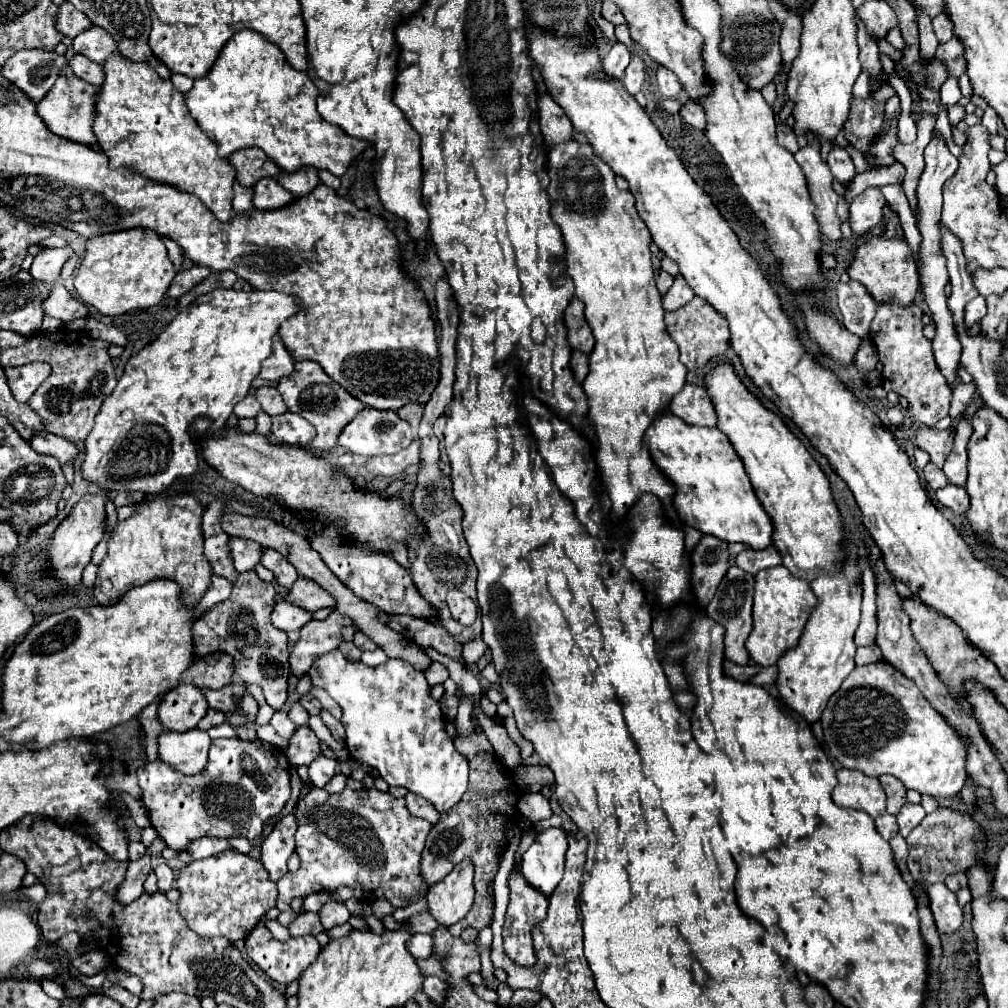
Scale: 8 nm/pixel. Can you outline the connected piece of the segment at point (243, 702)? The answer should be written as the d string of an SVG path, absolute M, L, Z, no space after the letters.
M235 681L223 689L205 691L207 703L211 709L217 709L221 713L239 713L239 715L251 715L255 717L259 711L259 703L253 699L253 695L247 693L245 685Z

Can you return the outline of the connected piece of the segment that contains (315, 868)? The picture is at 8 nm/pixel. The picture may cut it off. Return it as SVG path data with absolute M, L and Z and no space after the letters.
M311 789L311 793L297 805L299 829L297 829L297 855L301 857L301 867L297 873L287 873L279 885L277 909L289 909L295 897L307 897L319 891L335 891L337 887L351 887L359 903L373 903L375 899L387 899L395 909L417 903L427 893L427 883L421 877L421 851L425 839L431 831L431 823L415 817L407 811L405 799L395 799L389 793L377 789L349 789L341 793L327 793L325 789Z

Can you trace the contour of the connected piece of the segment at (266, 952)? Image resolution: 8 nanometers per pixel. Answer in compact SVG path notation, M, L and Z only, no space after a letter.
M259 923L259 927L251 931L251 935L245 939L245 951L273 981L281 985L289 985L291 981L299 979L299 975L317 959L321 945L317 943L315 937L297 937L281 943L269 933L269 929L263 923Z

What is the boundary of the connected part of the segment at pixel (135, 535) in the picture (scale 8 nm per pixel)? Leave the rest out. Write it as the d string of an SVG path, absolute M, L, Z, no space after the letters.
M153 495L153 497L143 499L137 505L137 511L129 519L119 521L109 535L109 551L107 551L103 563L99 565L95 589L93 589L97 601L101 605L107 605L109 601L105 597L119 597L125 591L129 591L131 587L143 585L153 579L171 579L171 581L177 581L183 589L181 601L187 605L195 605L207 591L207 587L211 583L211 575L213 575L211 565L209 565L207 557L203 555L203 531L201 531L203 513L205 513L205 507L193 495L175 495L175 497Z

